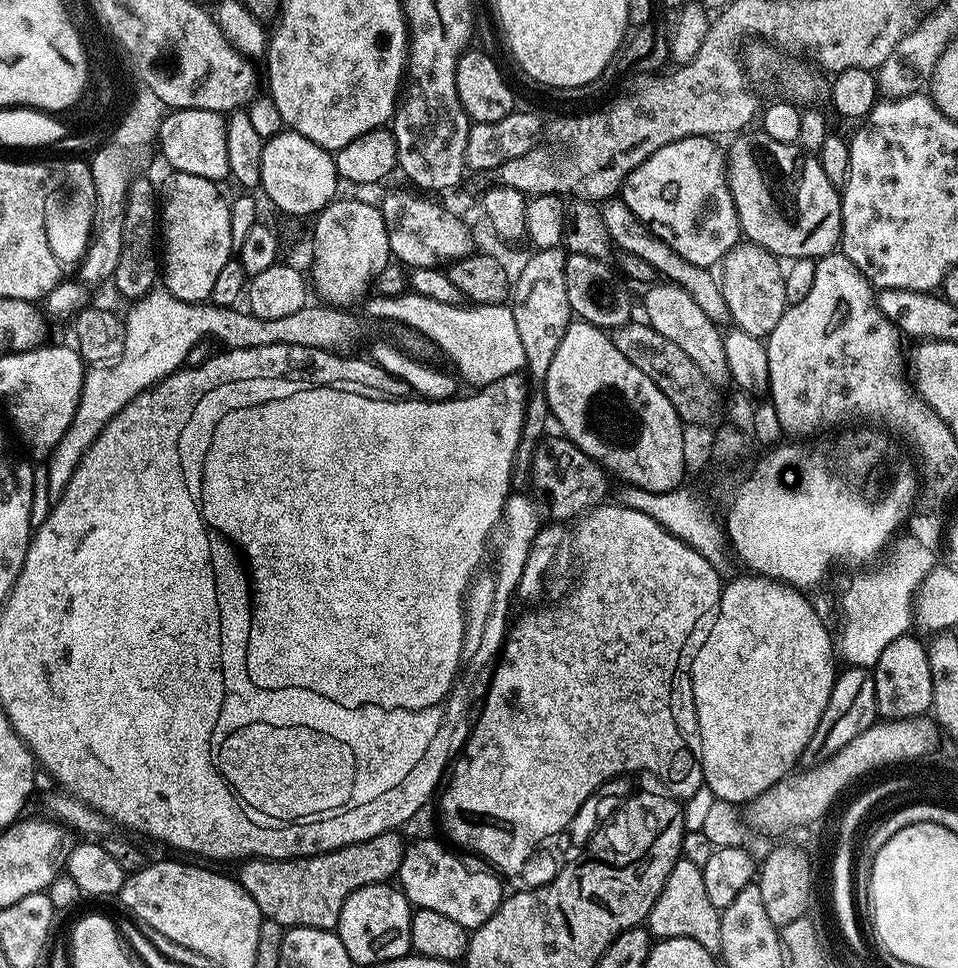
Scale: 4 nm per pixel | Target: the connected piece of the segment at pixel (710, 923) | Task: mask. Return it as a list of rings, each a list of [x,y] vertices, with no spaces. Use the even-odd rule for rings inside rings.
[[[687,858],[677,860],[670,870],[654,906],[650,910],[646,927],[653,937],[681,936],[698,942],[703,948],[712,950],[720,942],[720,912],[710,906],[706,898],[706,882],[702,882],[703,867]]]

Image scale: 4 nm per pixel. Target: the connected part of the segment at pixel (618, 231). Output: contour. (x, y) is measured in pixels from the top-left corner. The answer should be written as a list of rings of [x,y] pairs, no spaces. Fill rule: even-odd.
[[[609,199],[603,205],[602,217],[605,228],[609,232],[611,243],[617,249],[620,247],[621,253],[629,252],[634,254],[634,258],[642,258],[652,268],[653,273],[660,275],[661,272],[664,275],[661,277],[665,281],[677,284],[686,294],[690,294],[690,298],[698,304],[702,314],[706,314],[706,318],[715,322],[729,319],[728,307],[720,293],[719,283],[714,282],[713,273],[702,266],[694,266],[690,262],[686,262],[686,258],[682,258],[674,249],[666,246],[666,242],[662,242],[651,232],[645,230],[644,224],[626,207],[623,199]]]

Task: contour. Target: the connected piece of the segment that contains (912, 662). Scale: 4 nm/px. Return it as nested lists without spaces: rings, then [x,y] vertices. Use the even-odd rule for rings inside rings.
[[[905,634],[890,642],[877,655],[871,669],[874,678],[876,710],[884,720],[910,719],[912,716],[925,715],[932,707],[932,683],[930,682],[930,664],[928,651],[923,643]]]

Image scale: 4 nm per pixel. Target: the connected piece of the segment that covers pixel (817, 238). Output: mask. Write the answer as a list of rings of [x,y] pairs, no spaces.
[[[740,134],[732,141],[732,152],[730,148],[730,155],[726,160],[726,171],[728,174],[728,189],[732,191],[732,201],[736,207],[736,213],[740,219],[740,231],[751,243],[756,244],[759,248],[765,248],[767,252],[771,252],[777,258],[791,258],[797,260],[798,258],[806,258],[811,256],[819,258],[828,256],[832,252],[837,251],[838,245],[841,243],[840,238],[840,197],[841,193],[838,188],[832,185],[828,180],[826,174],[823,173],[823,168],[820,165],[819,159],[809,158],[802,154],[801,149],[796,144],[782,144],[774,142],[774,138],[757,134],[757,136],[746,136],[747,134]]]

